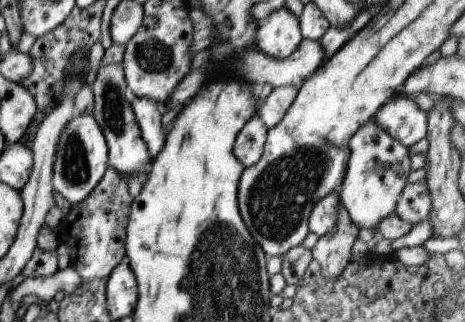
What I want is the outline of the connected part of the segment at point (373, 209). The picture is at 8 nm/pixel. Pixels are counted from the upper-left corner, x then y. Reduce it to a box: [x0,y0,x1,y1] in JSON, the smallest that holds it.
[338,118,410,230]

